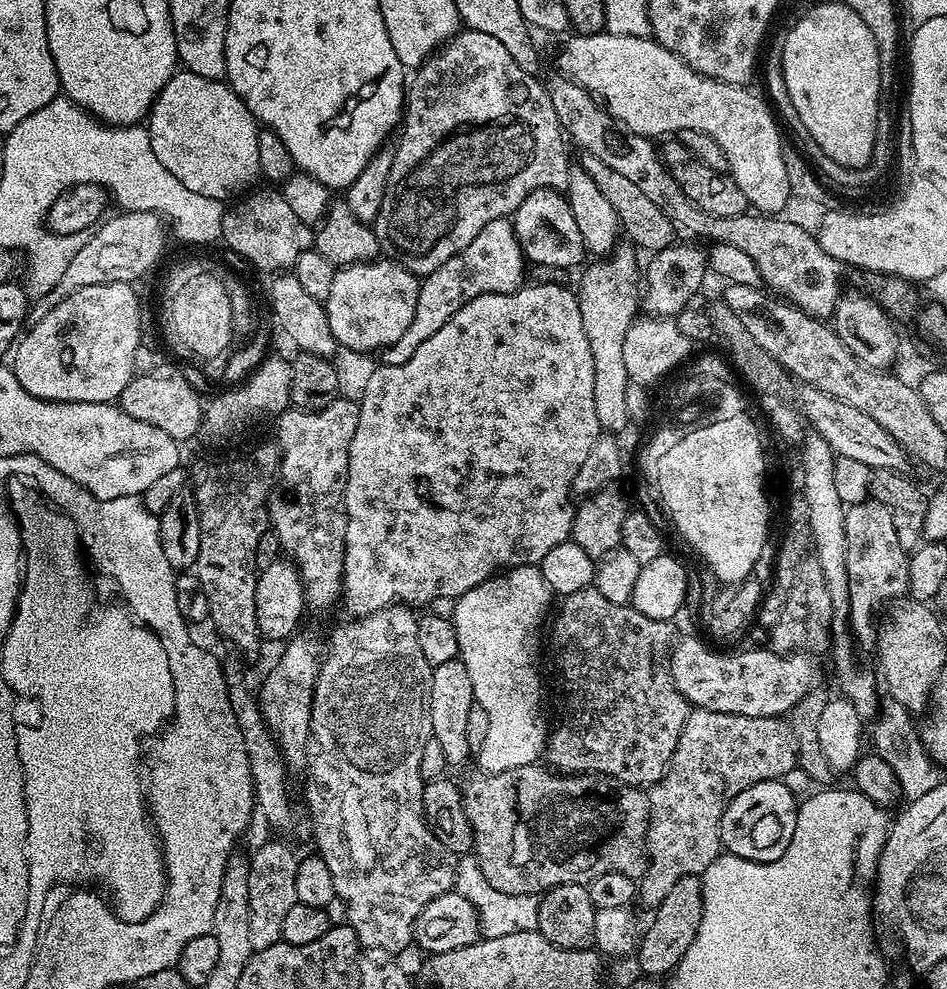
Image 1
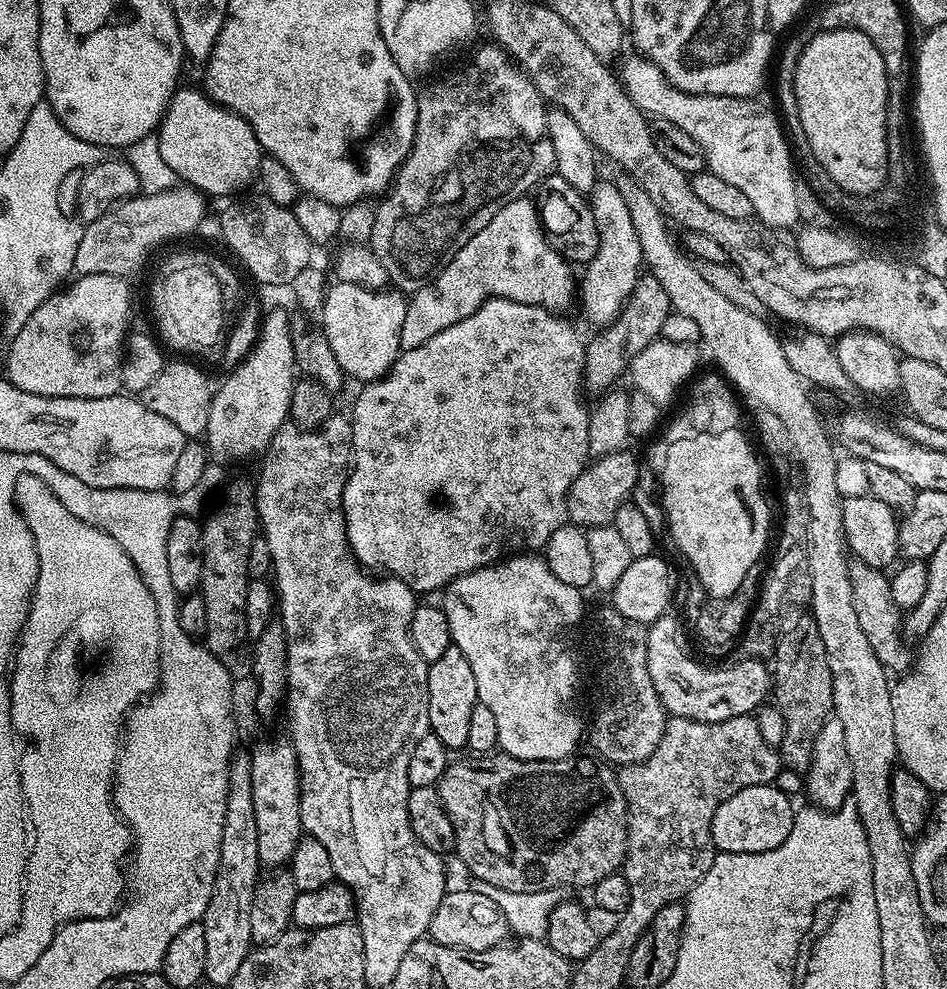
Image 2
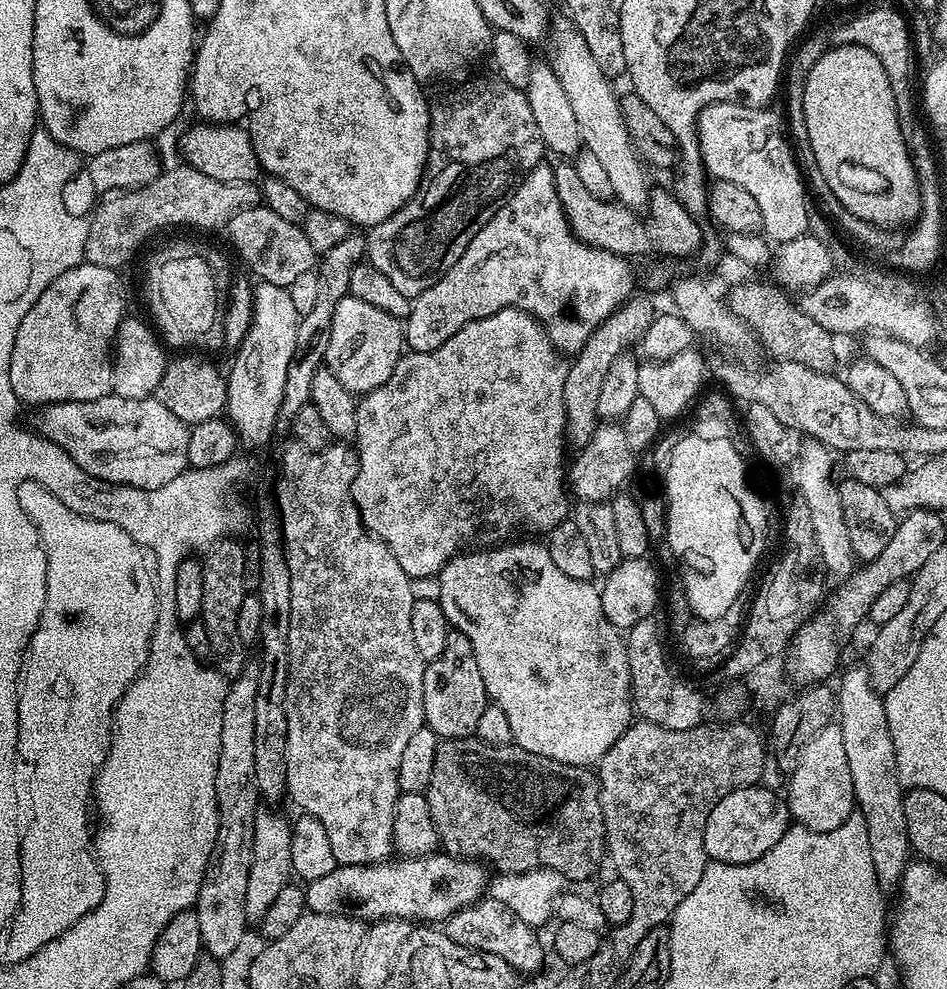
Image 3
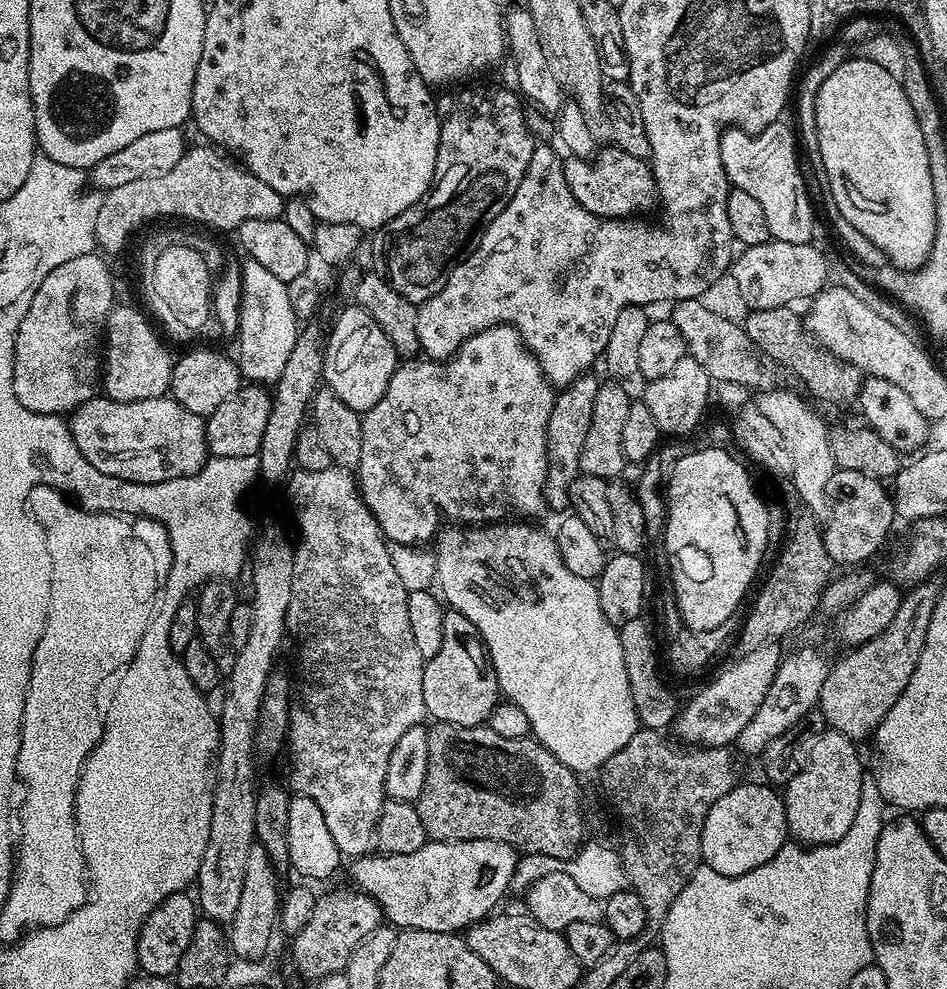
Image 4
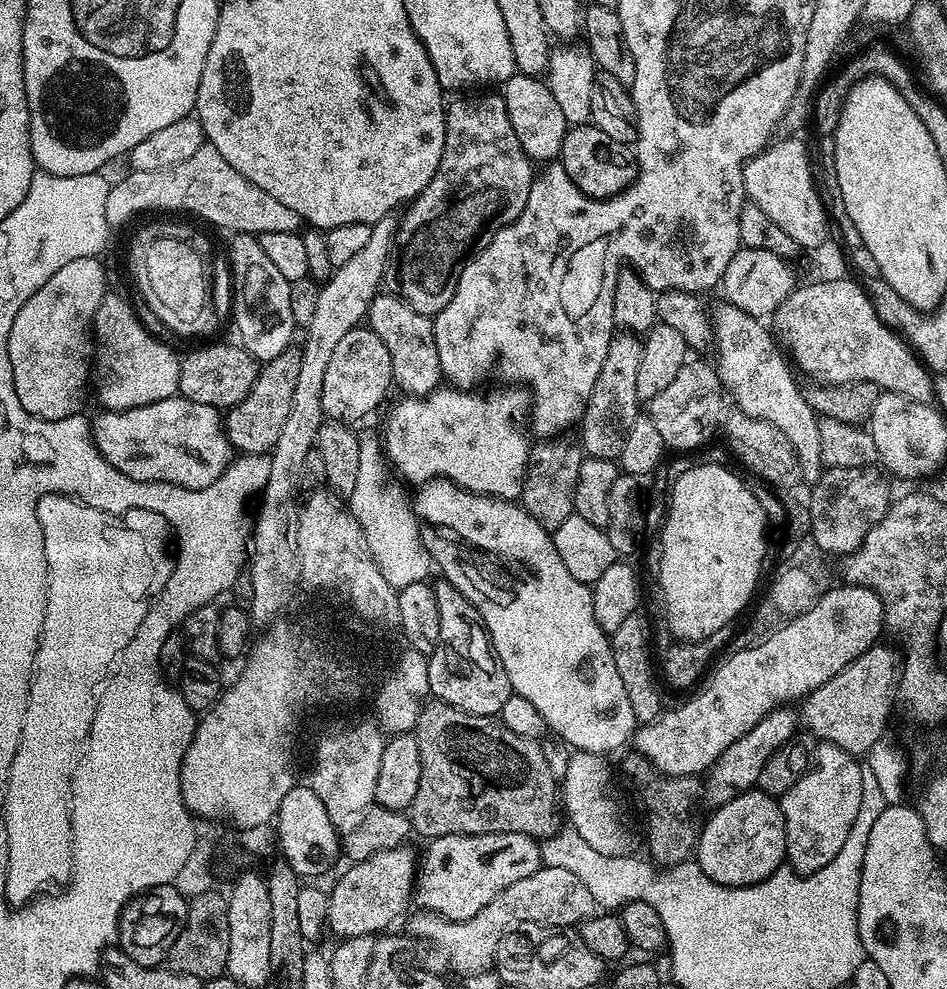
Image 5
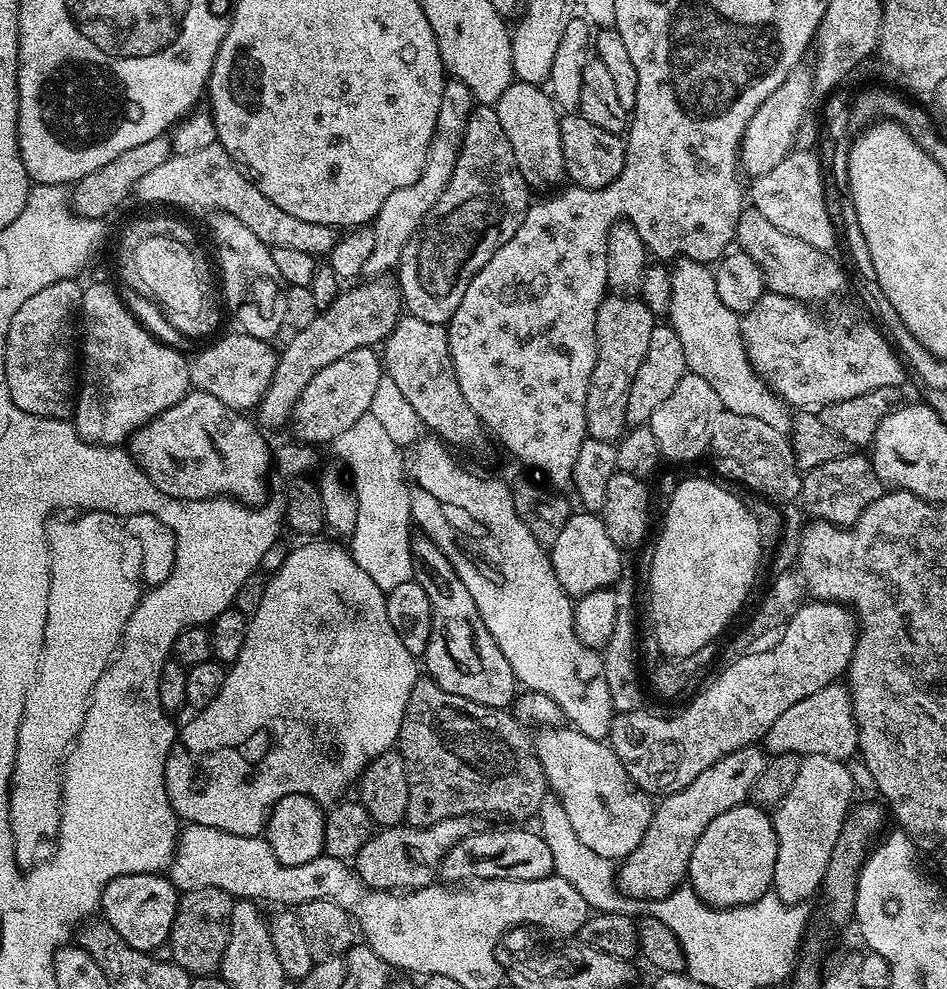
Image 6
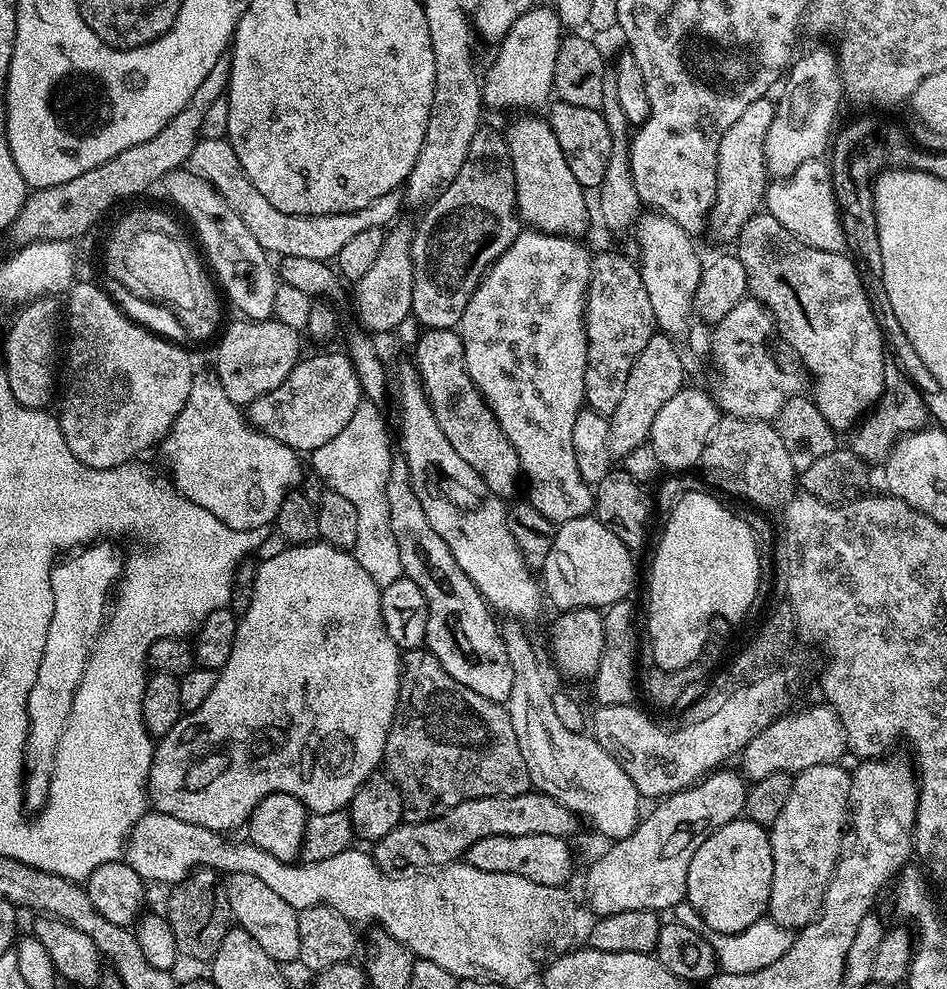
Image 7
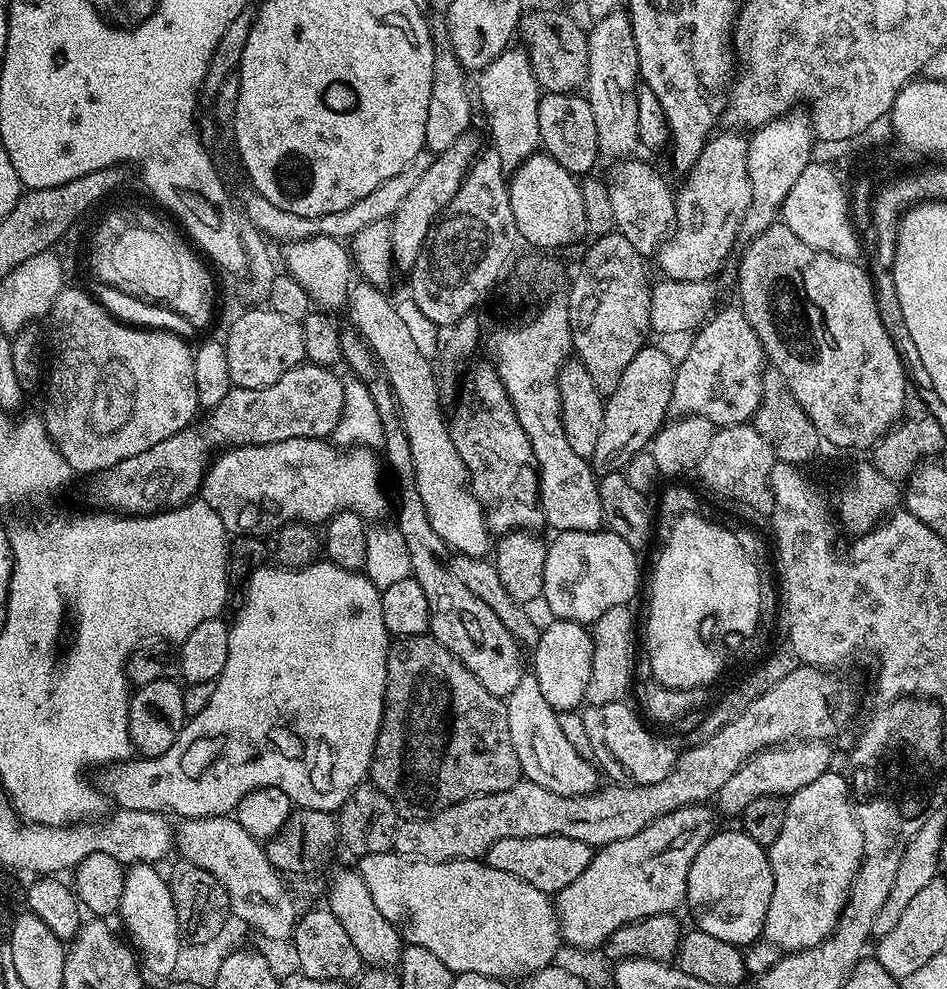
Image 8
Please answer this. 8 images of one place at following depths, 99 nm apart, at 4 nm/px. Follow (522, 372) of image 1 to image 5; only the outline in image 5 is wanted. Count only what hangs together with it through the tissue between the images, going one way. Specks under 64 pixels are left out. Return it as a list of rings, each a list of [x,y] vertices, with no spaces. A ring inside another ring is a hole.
[[[438,386],[428,396],[405,395],[388,412],[382,431],[382,455],[392,468],[411,486],[427,480],[449,480],[467,492],[478,496],[497,496],[500,500],[515,501],[520,485],[528,472],[530,451],[530,396],[523,387],[504,386],[489,392],[465,390],[455,386]]]

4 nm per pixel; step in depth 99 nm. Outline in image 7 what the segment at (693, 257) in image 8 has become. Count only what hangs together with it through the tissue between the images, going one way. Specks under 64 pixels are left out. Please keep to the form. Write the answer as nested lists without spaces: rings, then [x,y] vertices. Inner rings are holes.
[[[765,98],[758,102],[750,102],[745,112],[740,115],[722,136],[718,148],[718,170],[716,171],[716,204],[712,207],[710,228],[716,240],[735,241],[740,235],[742,226],[750,222],[750,218],[761,211],[766,200],[766,189],[770,183],[768,167],[764,161],[766,146],[766,130],[770,130],[770,122],[774,122],[777,105]]]

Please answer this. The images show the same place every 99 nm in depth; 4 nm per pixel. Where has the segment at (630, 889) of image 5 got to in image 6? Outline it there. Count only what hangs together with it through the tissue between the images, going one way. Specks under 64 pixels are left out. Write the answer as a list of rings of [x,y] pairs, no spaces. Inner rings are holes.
[[[549,794],[542,798],[538,813],[539,820],[539,834],[546,842],[546,846],[550,846],[550,854],[554,857],[553,873],[562,877],[566,882],[570,882],[570,886],[574,886],[574,890],[578,890],[578,894],[586,898],[589,909],[596,912],[613,911],[612,899],[618,896],[617,889],[614,887],[614,881],[618,876],[617,865],[607,860],[606,857],[596,854],[578,840],[578,835],[570,826],[569,815],[566,814],[565,807],[555,795]]]

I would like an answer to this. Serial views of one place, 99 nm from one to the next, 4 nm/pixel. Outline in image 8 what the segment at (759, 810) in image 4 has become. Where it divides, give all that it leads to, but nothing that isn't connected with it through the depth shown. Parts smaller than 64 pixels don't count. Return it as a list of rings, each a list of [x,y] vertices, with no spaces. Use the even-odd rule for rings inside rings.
[[[742,830],[735,831],[713,832],[711,838],[702,846],[702,850],[698,850],[688,875],[686,908],[692,911],[692,916],[696,919],[695,927],[699,931],[714,934],[714,938],[722,938],[722,942],[751,946],[764,935],[766,910],[770,910],[770,894],[774,894],[774,874],[768,861],[768,848],[754,842],[754,838],[750,838]]]

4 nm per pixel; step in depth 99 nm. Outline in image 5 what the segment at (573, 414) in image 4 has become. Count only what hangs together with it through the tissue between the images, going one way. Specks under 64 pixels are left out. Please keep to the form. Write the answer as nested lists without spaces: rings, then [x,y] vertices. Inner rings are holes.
[[[544,438],[531,445],[528,453],[528,472],[520,485],[519,503],[541,526],[554,530],[574,515],[574,490],[578,482],[578,470],[586,458],[581,445],[575,439]]]

